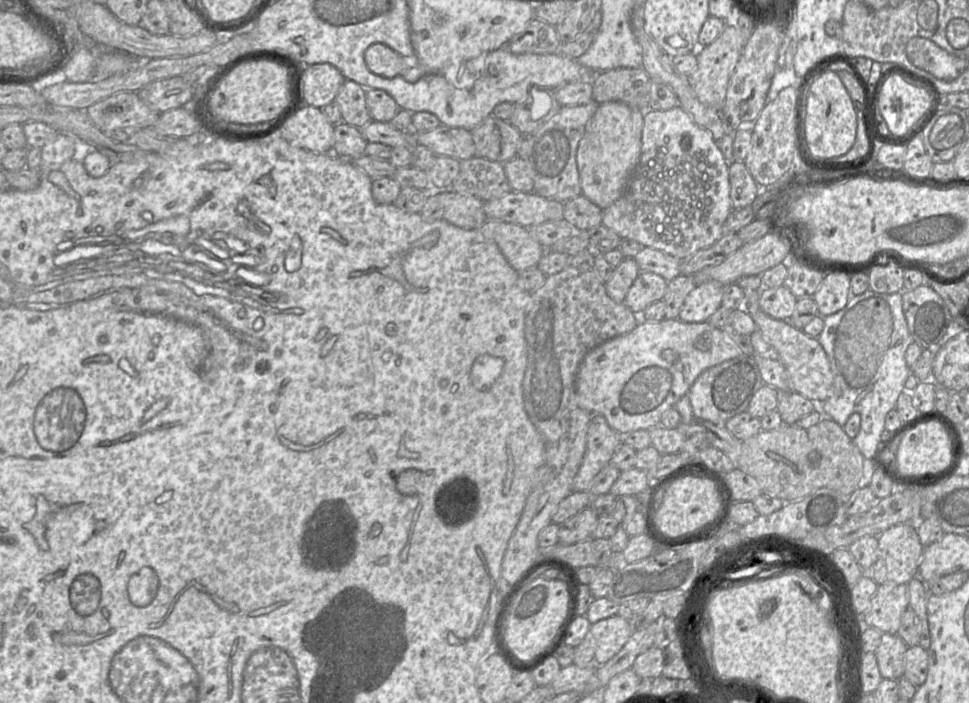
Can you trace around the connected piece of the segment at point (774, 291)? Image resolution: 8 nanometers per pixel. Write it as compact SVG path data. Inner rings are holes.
M784 285L776 288L763 288L760 291L759 305L762 311L777 319L790 320L797 298Z

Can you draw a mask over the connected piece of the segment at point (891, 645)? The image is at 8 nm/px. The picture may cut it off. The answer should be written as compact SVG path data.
M882 634L880 644L874 652L882 678L899 680L904 676L904 658L907 648L897 634Z

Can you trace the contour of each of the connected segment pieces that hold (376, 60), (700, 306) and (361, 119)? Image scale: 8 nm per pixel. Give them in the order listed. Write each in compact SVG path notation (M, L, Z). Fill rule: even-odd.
M374 43L364 54L368 69L383 78L391 79L398 75L404 77L407 73L405 58L382 43Z
M717 281L698 284L685 298L678 319L686 323L707 321L722 304L724 286Z
M345 80L335 98L342 113L342 121L362 128L370 121L366 106L366 89L352 80Z

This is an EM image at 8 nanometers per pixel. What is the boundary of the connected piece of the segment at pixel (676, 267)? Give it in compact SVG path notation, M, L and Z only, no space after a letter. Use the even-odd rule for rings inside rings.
M643 247L634 259L640 271L655 273L667 282L680 275L680 260L663 251Z

